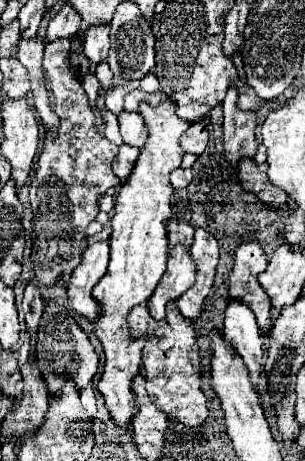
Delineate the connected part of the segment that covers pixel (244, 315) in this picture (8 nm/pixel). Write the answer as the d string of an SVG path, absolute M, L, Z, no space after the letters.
M230 299L224 311L224 337L236 347L236 353L244 359L253 387L259 384L259 375L262 371L262 335L256 325L256 317L238 299Z

